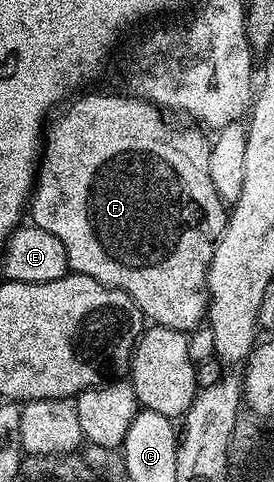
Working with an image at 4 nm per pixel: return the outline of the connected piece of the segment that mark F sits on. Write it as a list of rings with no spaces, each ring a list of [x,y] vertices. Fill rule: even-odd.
[[[90,93],[79,94],[73,101],[67,102],[49,120],[48,130],[44,135],[44,150],[40,155],[40,170],[37,172],[36,182],[32,188],[32,198],[28,204],[29,218],[30,215],[34,218],[31,219],[33,226],[51,231],[56,237],[60,237],[60,245],[64,245],[64,253],[70,262],[71,272],[87,275],[109,287],[119,287],[124,293],[128,293],[128,297],[132,297],[134,304],[142,310],[143,316],[151,324],[189,333],[207,318],[206,266],[210,263],[212,241],[217,240],[220,234],[219,229],[225,228],[228,222],[227,208],[216,193],[212,185],[212,177],[208,173],[211,140],[205,139],[201,135],[203,134],[201,130],[198,132],[186,127],[181,131],[180,128],[166,123],[167,116],[148,99],[141,97],[125,99],[122,95],[86,94]]]

